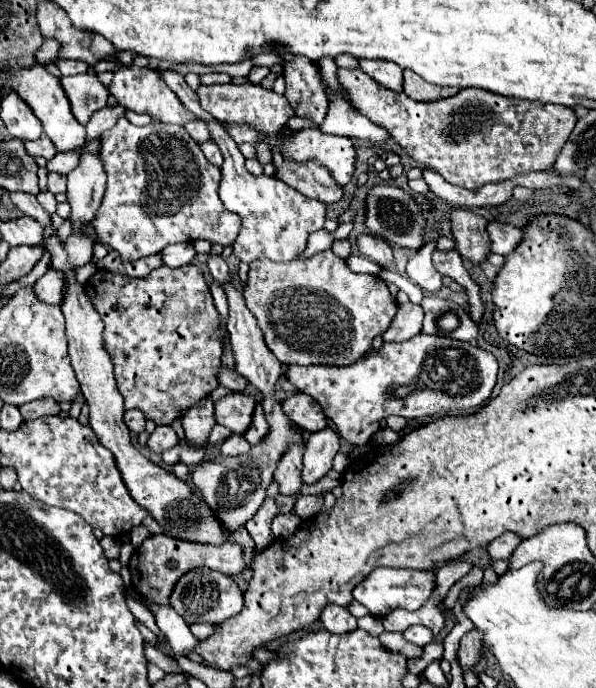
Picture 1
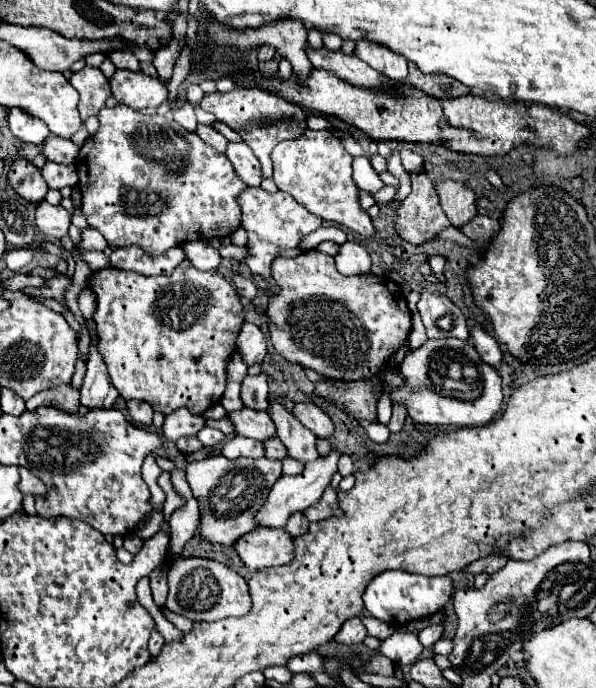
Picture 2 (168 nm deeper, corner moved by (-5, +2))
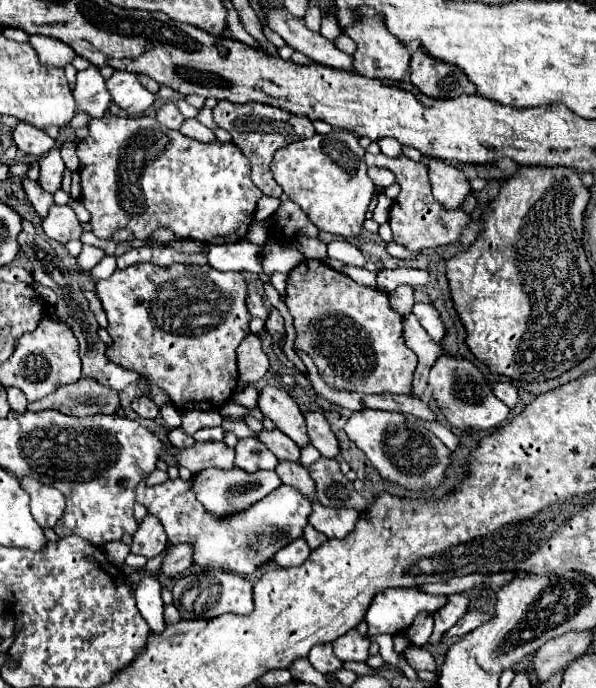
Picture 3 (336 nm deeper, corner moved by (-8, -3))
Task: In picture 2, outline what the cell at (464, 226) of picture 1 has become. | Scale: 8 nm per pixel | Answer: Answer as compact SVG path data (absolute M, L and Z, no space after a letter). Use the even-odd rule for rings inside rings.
M438 181L436 191L438 191L440 205L446 217L456 229L460 229L462 225L466 225L478 215L476 197L472 189L468 189L466 185L456 183L456 181Z

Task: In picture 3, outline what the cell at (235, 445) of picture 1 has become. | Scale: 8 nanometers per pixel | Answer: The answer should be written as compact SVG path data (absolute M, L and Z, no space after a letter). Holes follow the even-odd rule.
M255 436L239 440L235 446L235 466L249 474L257 470L275 470L277 464L277 456Z

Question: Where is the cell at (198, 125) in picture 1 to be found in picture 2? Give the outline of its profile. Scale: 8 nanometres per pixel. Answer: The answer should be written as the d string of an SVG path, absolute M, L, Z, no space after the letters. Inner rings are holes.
M184 105L180 111L176 111L174 113L174 119L176 119L176 123L180 123L184 129L188 129L188 131L196 131L196 127L198 127L198 123L196 123L196 115L194 115L194 111L192 111L192 105Z

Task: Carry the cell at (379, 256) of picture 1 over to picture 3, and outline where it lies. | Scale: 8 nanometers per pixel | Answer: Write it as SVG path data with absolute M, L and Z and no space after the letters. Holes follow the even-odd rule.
M331 130L329 134L315 134L313 138L299 140L275 152L271 170L289 200L295 202L319 230L349 238L357 236L363 228L367 206L375 194L363 156L365 150L353 132Z

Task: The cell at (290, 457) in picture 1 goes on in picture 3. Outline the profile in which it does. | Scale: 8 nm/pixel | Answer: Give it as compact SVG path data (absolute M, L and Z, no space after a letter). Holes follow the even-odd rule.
M267 384L257 398L257 406L269 420L275 422L275 426L287 434L299 448L309 444L307 430L305 430L305 418L301 414L301 408L297 400L281 386Z

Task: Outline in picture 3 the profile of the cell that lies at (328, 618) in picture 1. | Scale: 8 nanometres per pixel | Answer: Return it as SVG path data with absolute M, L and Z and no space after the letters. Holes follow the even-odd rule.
M351 630L345 636L337 638L333 642L333 648L335 648L335 656L341 662L349 662L349 660L365 662L369 658L369 640L359 636L357 630Z

